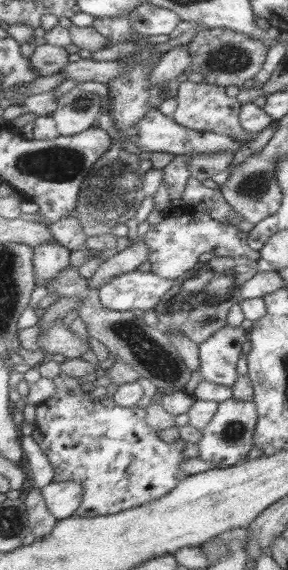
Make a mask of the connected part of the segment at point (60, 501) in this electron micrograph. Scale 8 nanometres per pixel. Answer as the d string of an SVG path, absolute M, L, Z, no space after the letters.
M75 480L52 481L39 488L45 509L57 520L71 516L81 504L82 485Z

